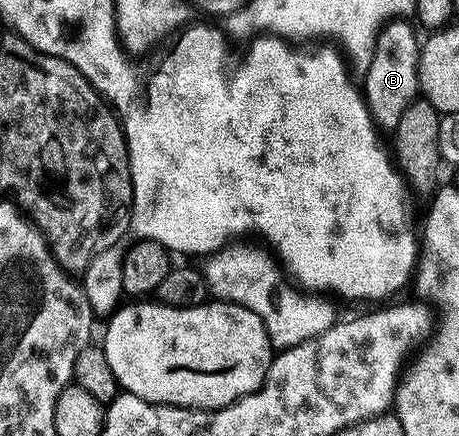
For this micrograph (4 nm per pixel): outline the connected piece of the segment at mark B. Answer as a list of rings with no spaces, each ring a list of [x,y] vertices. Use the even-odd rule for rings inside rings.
[[[392,20],[383,26],[378,34],[378,45],[370,67],[364,72],[366,90],[364,97],[370,110],[370,118],[375,127],[382,132],[392,132],[396,124],[400,124],[400,116],[404,116],[404,108],[419,97],[418,89],[418,51],[420,38],[414,35],[415,27],[409,26],[409,21]],[[414,29],[414,30],[413,30]]]

